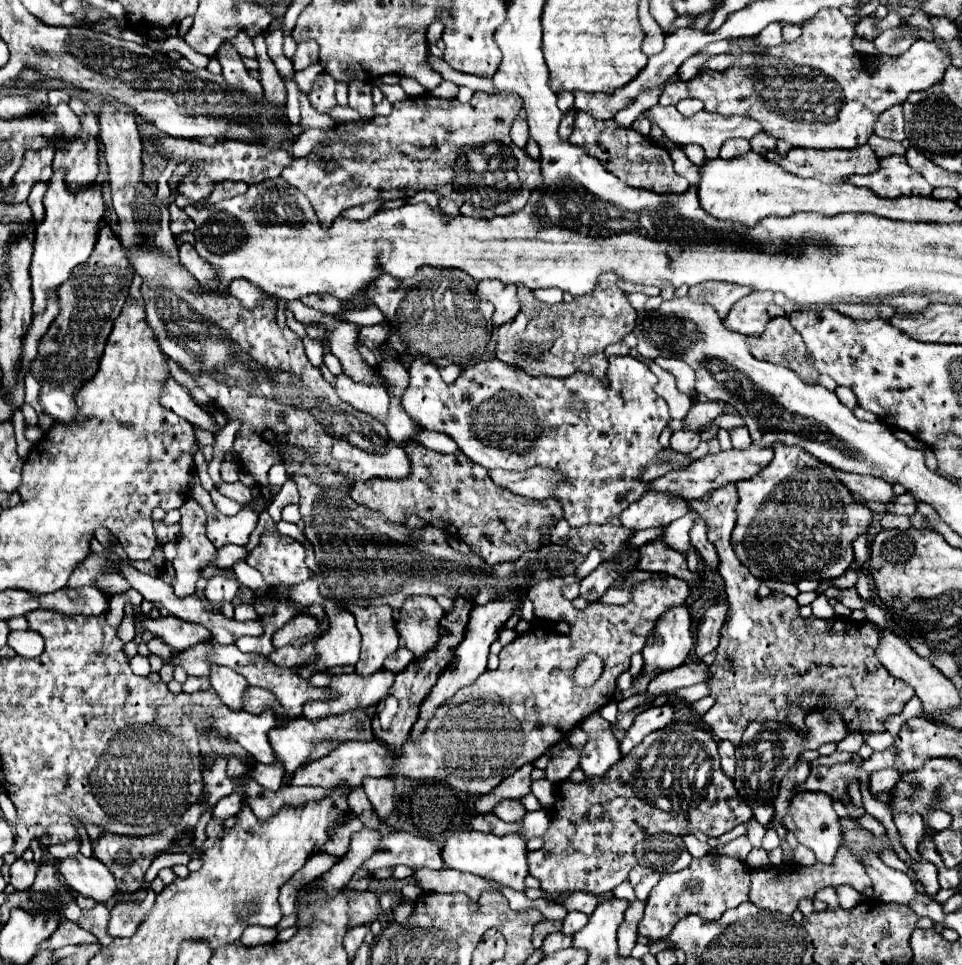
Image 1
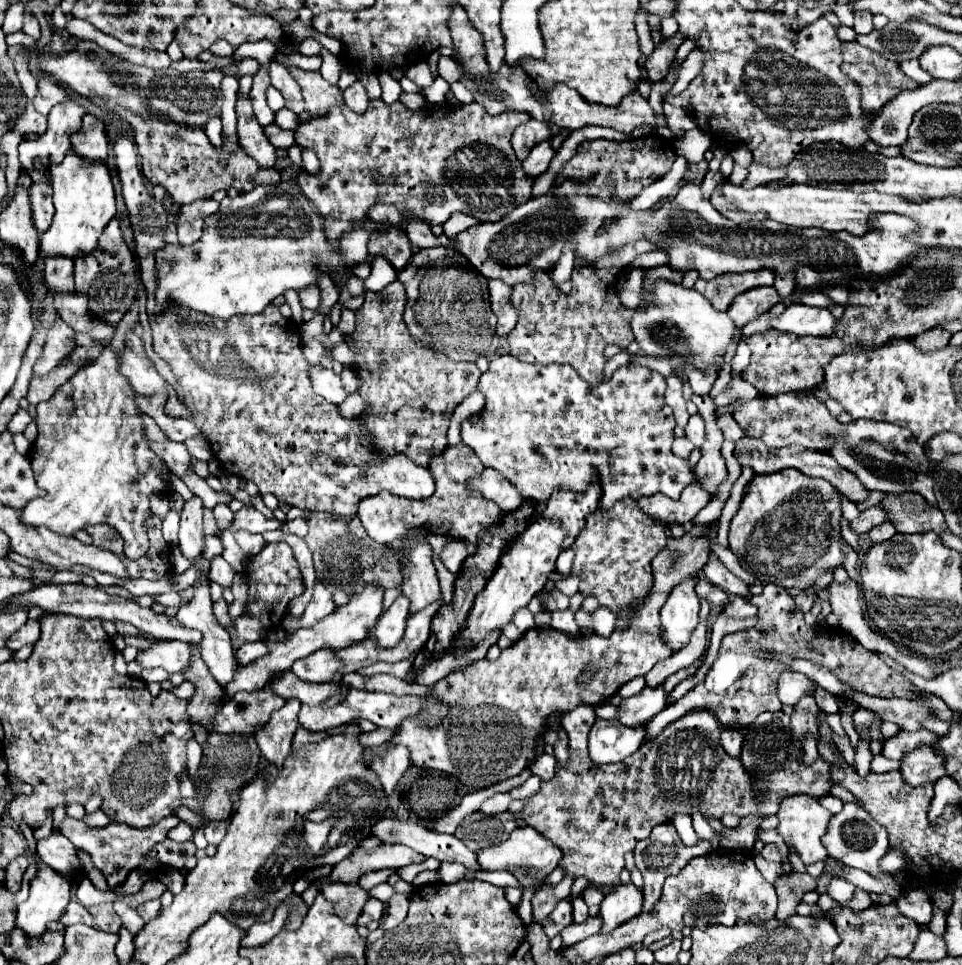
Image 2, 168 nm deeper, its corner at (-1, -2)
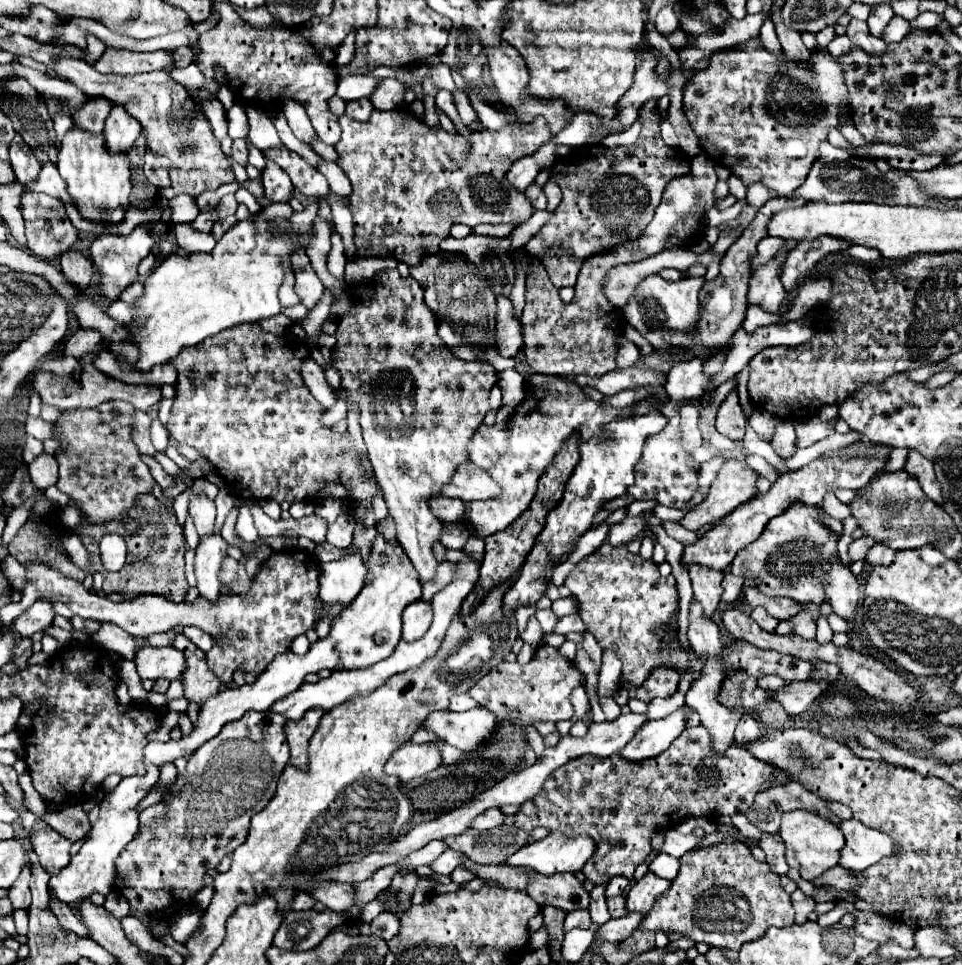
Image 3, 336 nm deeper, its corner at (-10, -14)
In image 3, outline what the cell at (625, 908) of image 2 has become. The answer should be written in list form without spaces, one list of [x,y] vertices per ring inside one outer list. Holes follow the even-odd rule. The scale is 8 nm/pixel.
[[[648,872],[642,880],[638,880],[630,890],[628,890],[628,910],[630,912],[642,912],[642,914],[648,914],[650,908],[654,906],[656,898],[666,892],[670,888],[670,880],[664,880],[664,878],[658,878],[654,872]]]

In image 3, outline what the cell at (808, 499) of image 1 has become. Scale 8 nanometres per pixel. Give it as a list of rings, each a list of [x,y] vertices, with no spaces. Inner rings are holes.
[[[798,502],[782,516],[772,518],[762,536],[736,554],[730,566],[732,574],[754,580],[756,588],[766,596],[788,596],[802,604],[820,604],[824,600],[824,586],[816,576],[828,566],[826,560],[838,552],[838,538],[820,522],[818,510],[818,506]]]

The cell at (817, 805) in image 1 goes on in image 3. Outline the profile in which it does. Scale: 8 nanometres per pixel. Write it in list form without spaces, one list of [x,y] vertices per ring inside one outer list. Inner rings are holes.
[[[794,810],[786,812],[782,816],[782,826],[778,832],[786,844],[786,862],[788,866],[796,866],[802,874],[804,880],[814,880],[828,868],[838,864],[840,850],[844,846],[844,834],[840,832],[838,826],[832,822],[808,812],[808,810]]]

